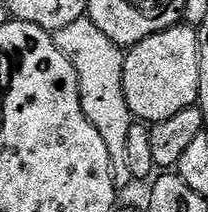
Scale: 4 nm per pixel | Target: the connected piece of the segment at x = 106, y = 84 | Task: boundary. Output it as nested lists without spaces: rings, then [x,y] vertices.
[[[89,17],[75,20],[67,24],[67,28],[52,31],[53,43],[75,68],[79,76],[79,96],[83,104],[83,116],[95,124],[95,132],[103,136],[103,144],[107,144],[107,152],[113,165],[113,181],[118,187],[134,181],[131,168],[127,168],[127,135],[134,124],[133,113],[127,104],[127,96],[123,92],[123,68],[126,51],[115,40],[109,39]]]

